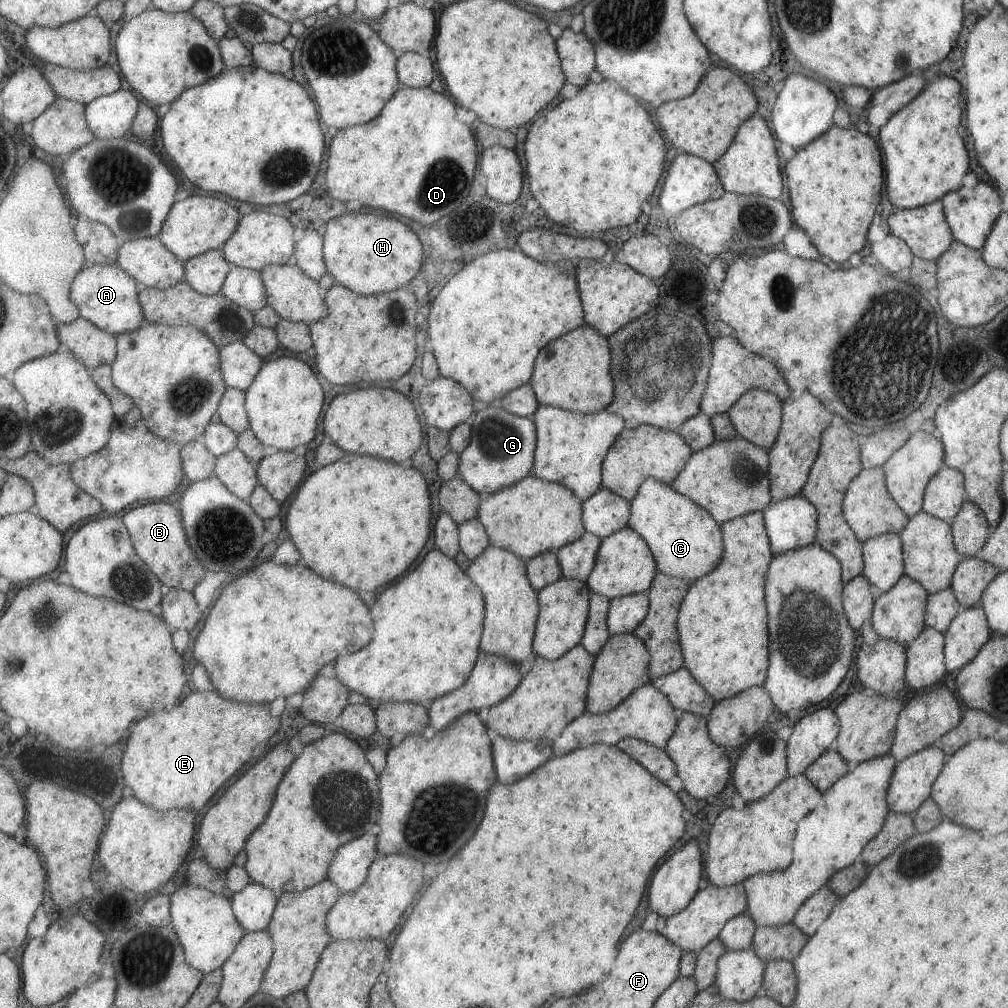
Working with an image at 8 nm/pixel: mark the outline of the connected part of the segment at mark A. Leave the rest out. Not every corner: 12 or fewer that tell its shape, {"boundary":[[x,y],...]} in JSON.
{"boundary":[[119,265],[72,284],[80,316],[119,336],[147,326],[141,284]]}

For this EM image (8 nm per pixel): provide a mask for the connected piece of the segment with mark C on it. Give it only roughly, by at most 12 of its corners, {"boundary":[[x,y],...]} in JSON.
{"boundary":[[650,477],[630,529],[659,573],[690,583],[722,557],[711,515]]}

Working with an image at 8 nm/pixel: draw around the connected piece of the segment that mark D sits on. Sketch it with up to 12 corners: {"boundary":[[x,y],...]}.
{"boundary":[[405,87],[337,132],[327,192],[430,225],[471,194],[457,104]]}

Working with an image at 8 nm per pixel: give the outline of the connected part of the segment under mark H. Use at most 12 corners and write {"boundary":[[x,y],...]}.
{"boundary":[[342,214],[324,259],[362,295],[406,288],[419,235],[397,218]]}

